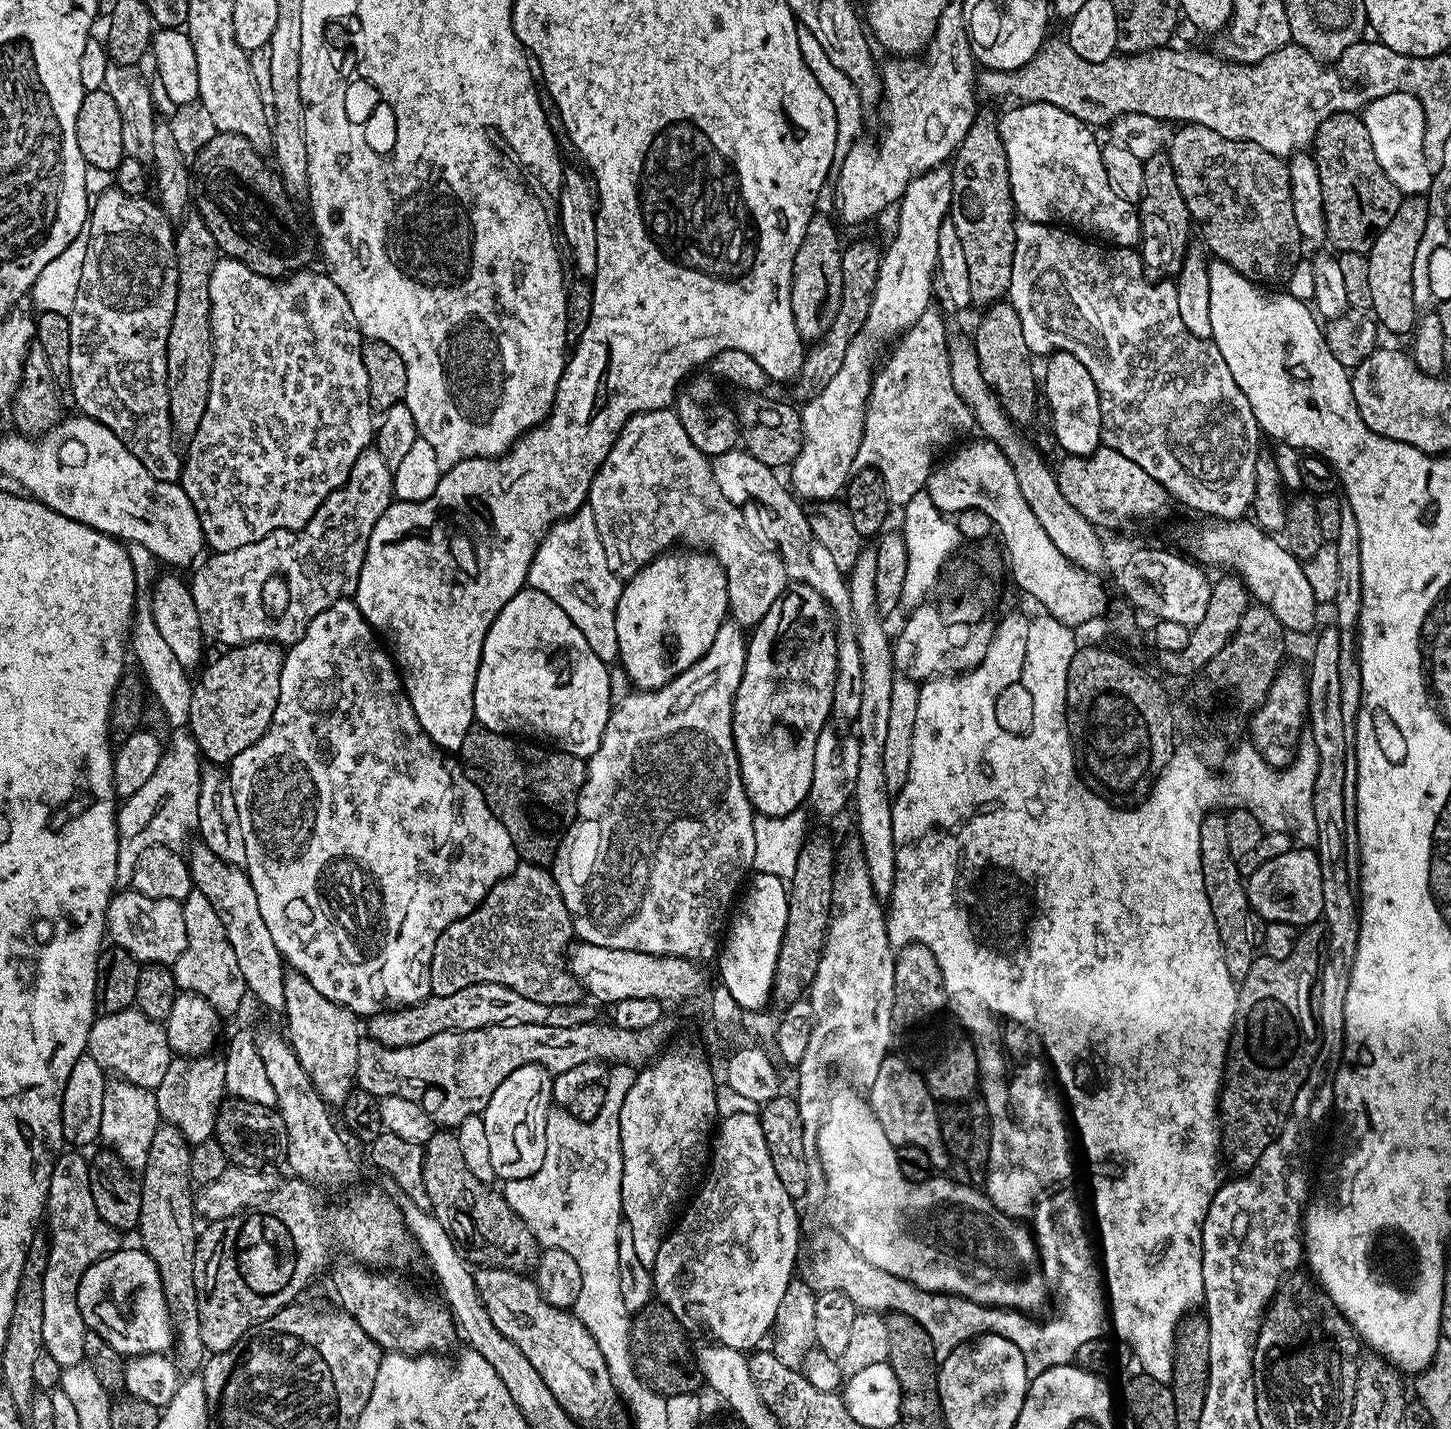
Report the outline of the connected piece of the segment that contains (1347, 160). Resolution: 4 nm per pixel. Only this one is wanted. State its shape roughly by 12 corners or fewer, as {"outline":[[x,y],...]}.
{"outline":[[1363,119],[1316,131],[1327,243],[1368,253],[1402,193]]}

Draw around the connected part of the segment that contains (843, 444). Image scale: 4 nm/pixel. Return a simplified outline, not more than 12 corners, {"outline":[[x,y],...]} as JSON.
{"outline":[[949,167],[912,180],[865,325],[800,412],[801,501],[854,471],[874,363],[929,311]]}

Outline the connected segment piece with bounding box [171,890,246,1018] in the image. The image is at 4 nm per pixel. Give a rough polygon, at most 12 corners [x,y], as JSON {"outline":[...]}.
{"outline":[[206,894],[182,903],[177,989],[221,1017],[246,997],[234,946]]}

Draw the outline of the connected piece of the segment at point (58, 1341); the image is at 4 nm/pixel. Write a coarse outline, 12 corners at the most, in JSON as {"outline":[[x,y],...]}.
{"outline":[[64,1150],[46,1205],[42,1342],[60,1369],[84,1363],[76,1291],[119,1252],[98,1214],[89,1161]]}

